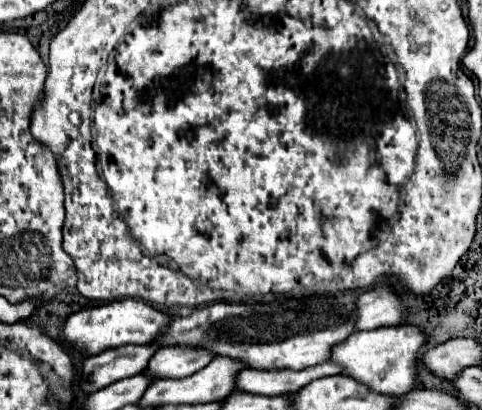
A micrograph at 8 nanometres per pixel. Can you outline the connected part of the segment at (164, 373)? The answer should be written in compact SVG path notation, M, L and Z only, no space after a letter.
M167 345L153 355L145 373L161 379L183 379L207 367L213 361L213 357L213 353L201 347Z

